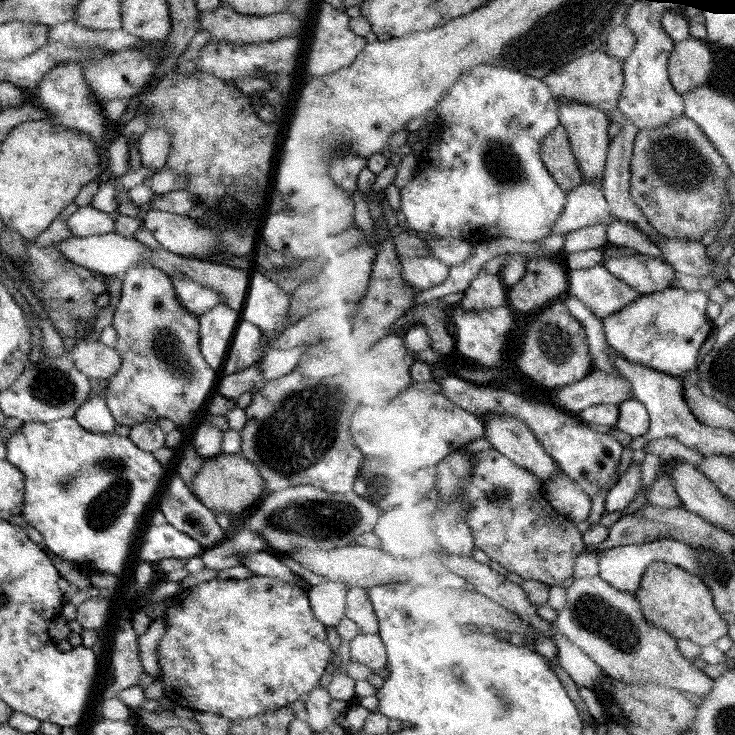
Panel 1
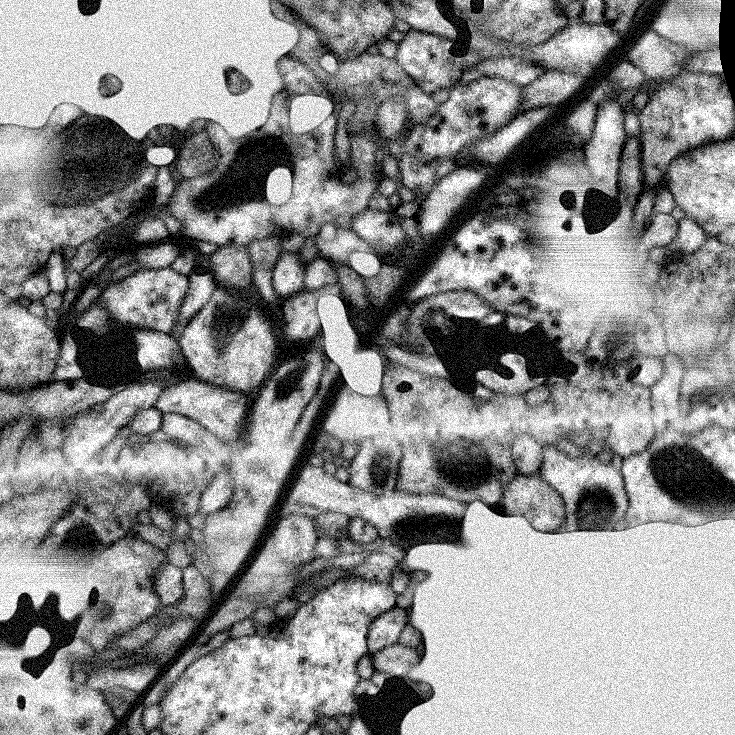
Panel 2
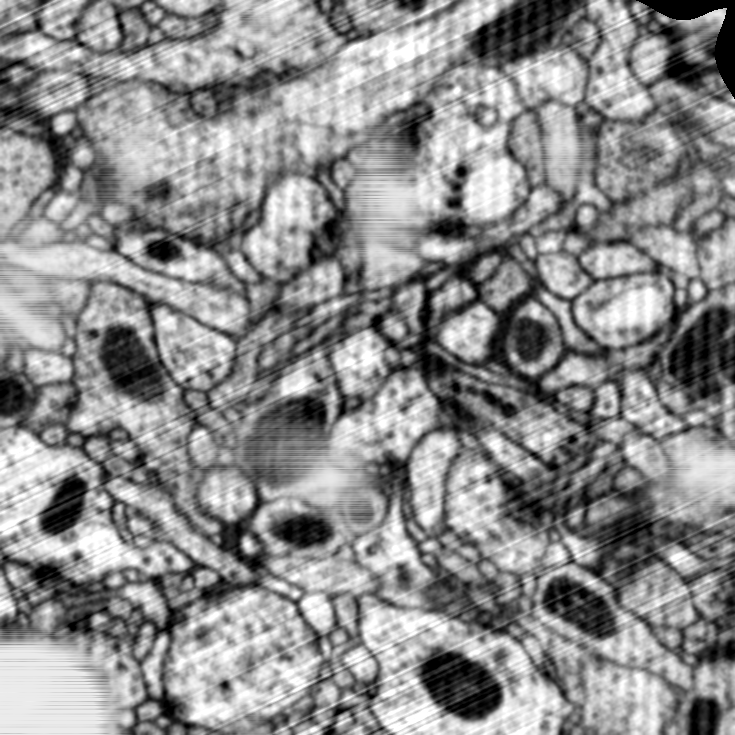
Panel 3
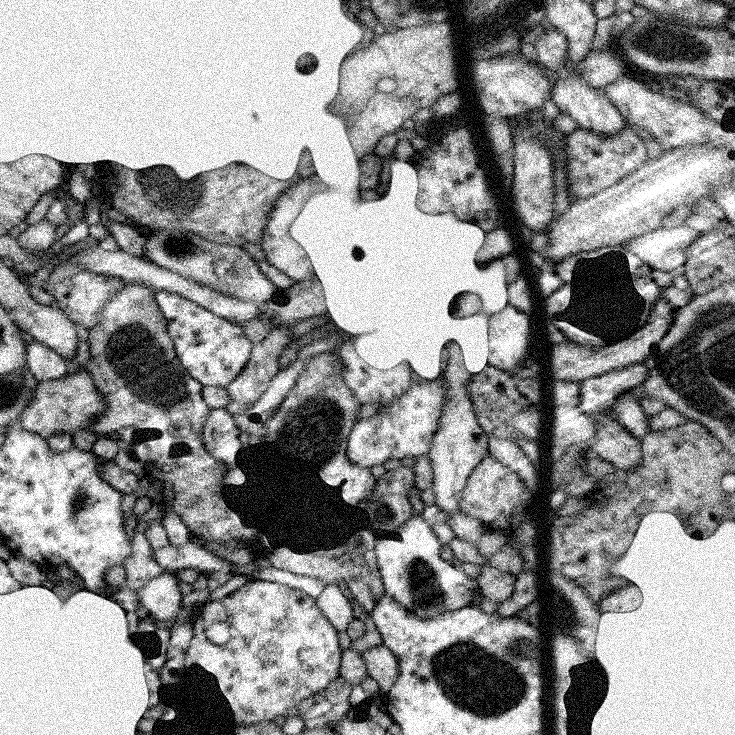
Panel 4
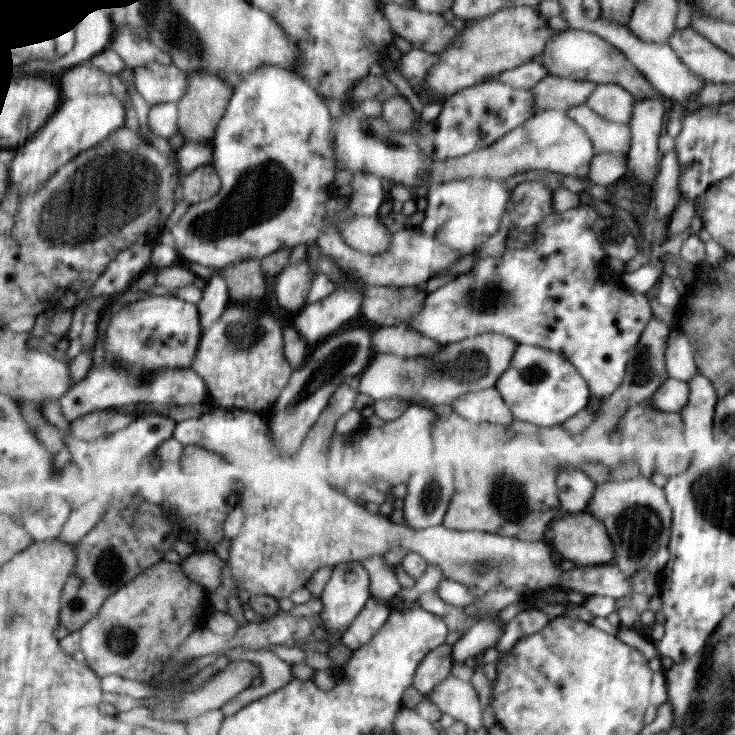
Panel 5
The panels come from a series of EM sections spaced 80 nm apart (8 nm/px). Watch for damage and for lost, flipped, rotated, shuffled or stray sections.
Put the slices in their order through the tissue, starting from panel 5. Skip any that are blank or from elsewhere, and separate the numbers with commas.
5, 2, 1, 3, 4

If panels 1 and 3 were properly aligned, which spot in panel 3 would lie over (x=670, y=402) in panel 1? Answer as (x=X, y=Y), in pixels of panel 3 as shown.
(x=637, y=388)

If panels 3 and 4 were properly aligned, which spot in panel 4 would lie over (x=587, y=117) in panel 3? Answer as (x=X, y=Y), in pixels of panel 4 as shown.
(x=554, y=121)

